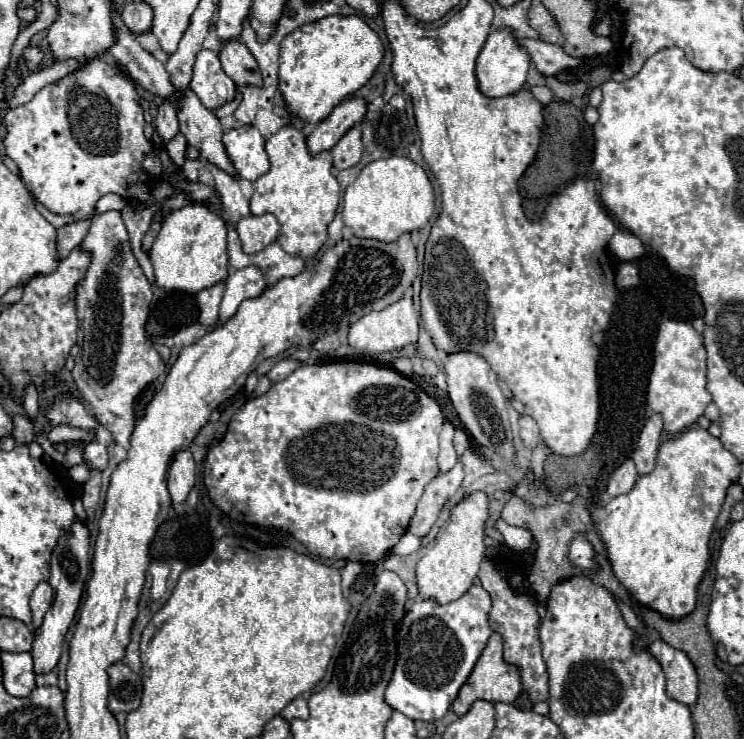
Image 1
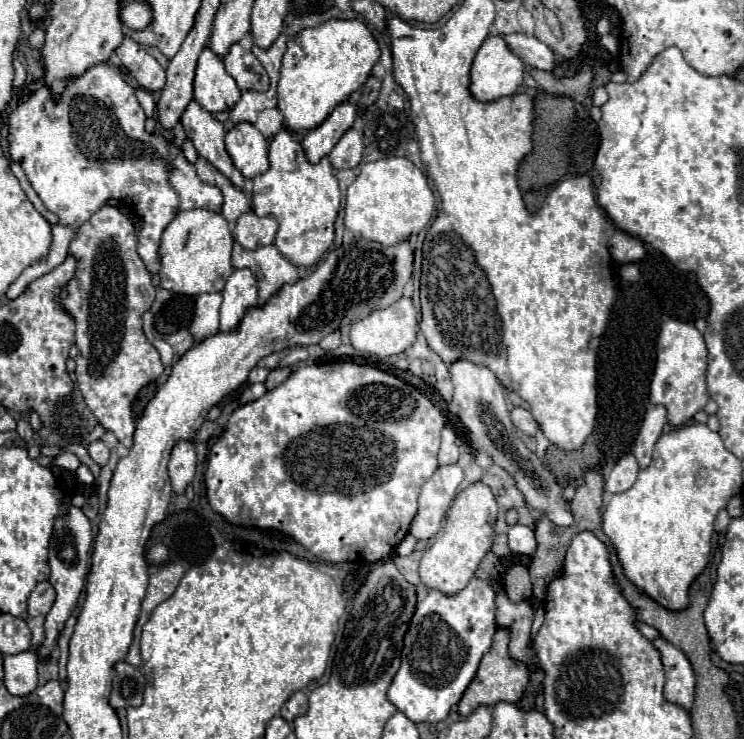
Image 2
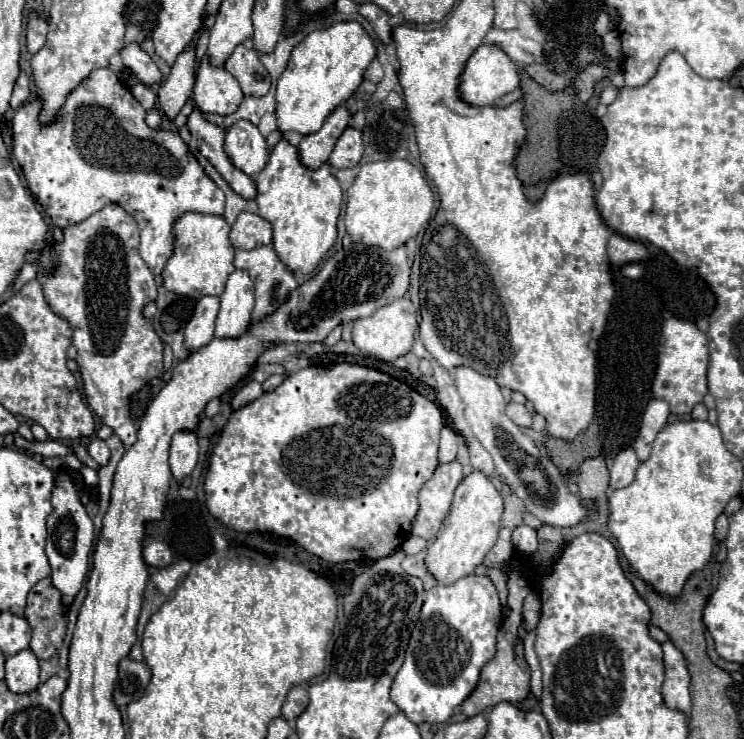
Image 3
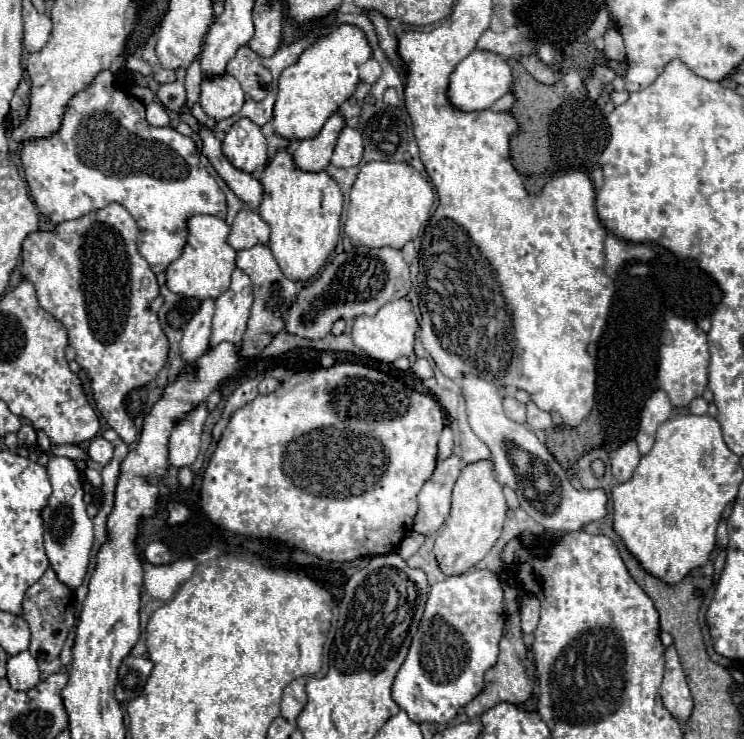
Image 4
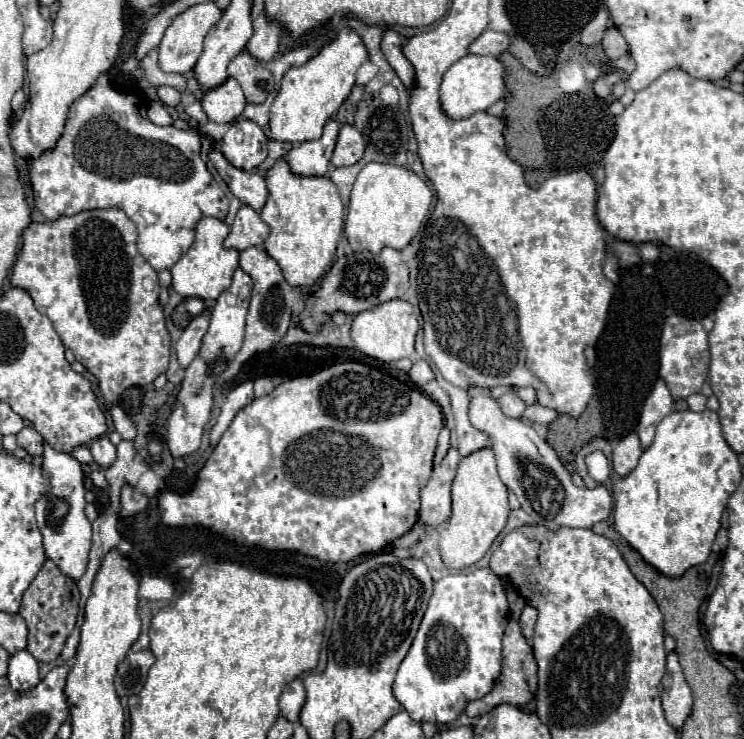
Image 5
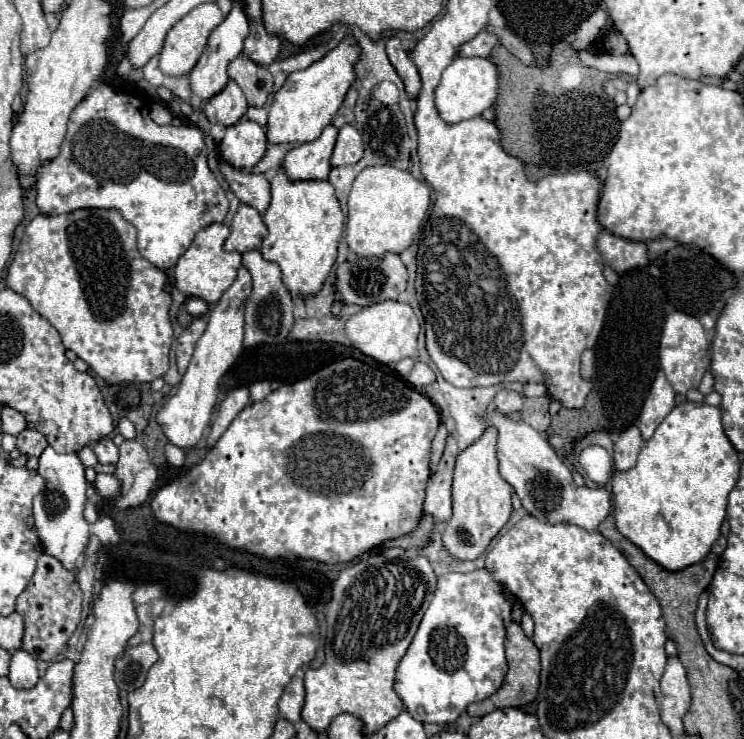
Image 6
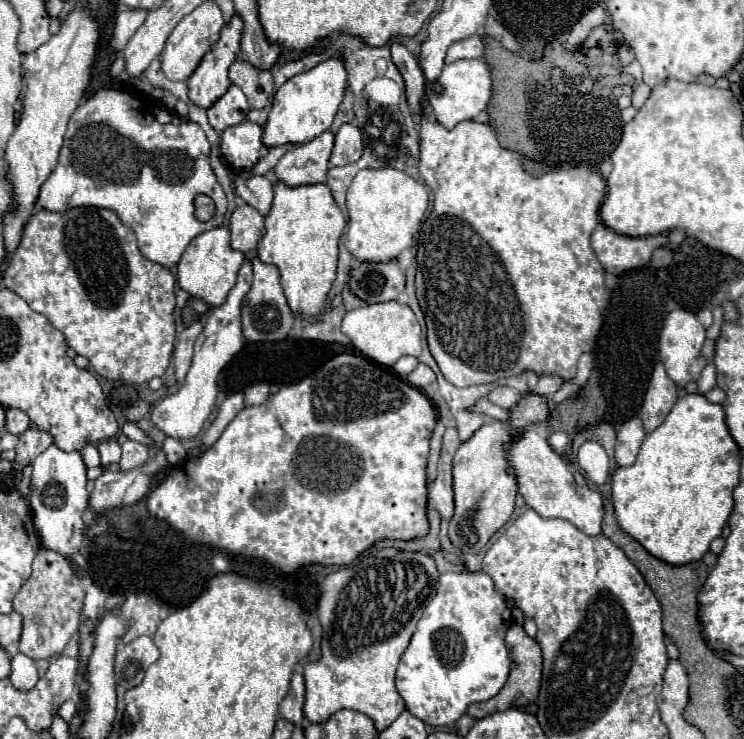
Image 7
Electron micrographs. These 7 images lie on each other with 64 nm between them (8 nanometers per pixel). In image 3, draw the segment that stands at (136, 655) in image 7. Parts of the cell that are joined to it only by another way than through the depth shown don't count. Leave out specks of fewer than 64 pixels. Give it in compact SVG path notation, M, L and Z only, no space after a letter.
M132 658L120 660L114 702L118 706L126 706L130 702L136 702L142 696L144 688L148 686L150 678L152 678L152 672L146 666L146 662L136 662Z

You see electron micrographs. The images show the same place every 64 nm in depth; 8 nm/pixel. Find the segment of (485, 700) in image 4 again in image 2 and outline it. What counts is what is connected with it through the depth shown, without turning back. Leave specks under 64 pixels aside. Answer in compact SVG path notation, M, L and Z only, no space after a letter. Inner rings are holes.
M512 566L504 576L504 590L510 602L522 602L532 596L532 584L528 578L528 570L524 566ZM498 628L494 642L492 642L492 652L484 654L484 660L478 668L476 680L472 680L472 684L468 686L468 692L464 692L464 696L458 704L460 716L470 716L480 706L492 708L498 702L518 702L522 698L522 694L524 694L524 690L528 688L528 682L530 682L528 680L528 666L520 660L510 658L508 642L510 642L510 630Z

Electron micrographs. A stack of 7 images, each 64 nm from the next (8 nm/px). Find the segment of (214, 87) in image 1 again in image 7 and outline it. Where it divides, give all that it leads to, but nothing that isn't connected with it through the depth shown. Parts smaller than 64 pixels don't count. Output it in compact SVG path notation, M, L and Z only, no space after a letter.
M232 84L228 88L228 92L220 100L216 100L212 108L208 108L208 120L214 130L222 132L228 126L244 122L248 110L250 110L250 106L246 102L244 92Z

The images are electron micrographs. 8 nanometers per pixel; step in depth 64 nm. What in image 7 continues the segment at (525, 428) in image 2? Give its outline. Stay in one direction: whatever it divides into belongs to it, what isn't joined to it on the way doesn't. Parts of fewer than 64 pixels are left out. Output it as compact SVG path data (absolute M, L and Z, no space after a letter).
M496 386L490 394L488 394L488 400L502 406L502 408L512 408L512 404L516 404L518 400L518 392L508 388L508 386Z

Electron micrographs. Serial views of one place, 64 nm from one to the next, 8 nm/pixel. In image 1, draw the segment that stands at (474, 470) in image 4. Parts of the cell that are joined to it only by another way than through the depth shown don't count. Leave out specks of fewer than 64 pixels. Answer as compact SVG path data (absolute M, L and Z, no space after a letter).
M478 490L458 500L458 504L450 510L448 526L440 530L438 538L430 546L430 550L422 556L416 568L420 596L436 596L442 604L458 600L472 584L480 570L482 560L486 558L486 544L484 544L484 524L488 520L488 496L486 492Z

